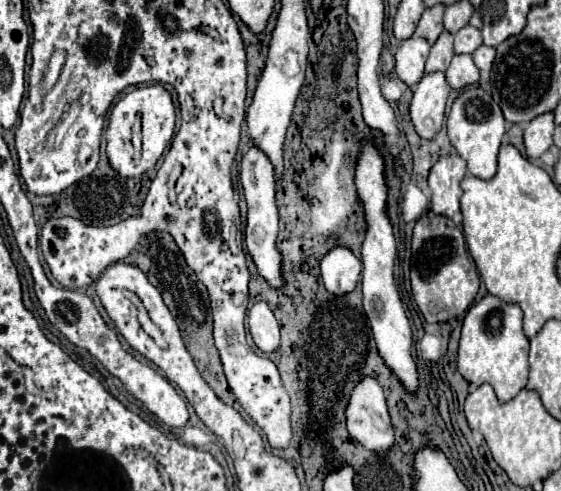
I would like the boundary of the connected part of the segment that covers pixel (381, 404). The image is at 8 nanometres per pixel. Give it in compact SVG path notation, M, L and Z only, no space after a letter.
M364 377L352 389L346 407L346 425L348 433L370 451L384 453L392 445L394 429L384 393L374 377Z

